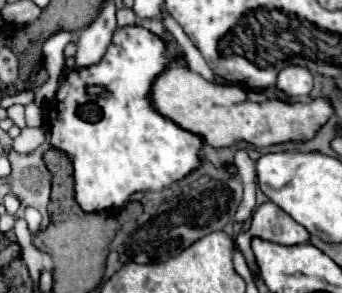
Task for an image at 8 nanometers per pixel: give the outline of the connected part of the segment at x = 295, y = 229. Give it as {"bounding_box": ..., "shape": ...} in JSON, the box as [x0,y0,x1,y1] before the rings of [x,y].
{"bounding_box":[237,202,311,277],"shape":[[[273,202],[261,204],[253,212],[249,230],[237,236],[237,244],[239,244],[247,265],[258,277],[259,267],[250,248],[251,240],[255,236],[261,240],[269,240],[269,242],[285,244],[285,246],[307,244],[311,240],[311,234],[301,224],[297,224],[289,214],[285,214],[277,204],[273,204]]]}

